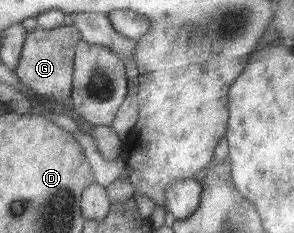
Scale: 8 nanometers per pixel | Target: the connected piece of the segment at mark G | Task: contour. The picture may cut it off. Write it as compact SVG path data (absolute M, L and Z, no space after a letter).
M64 25L58 29L38 29L29 32L22 61L16 73L34 93L39 94L56 107L74 102L76 58L83 33L76 25Z

